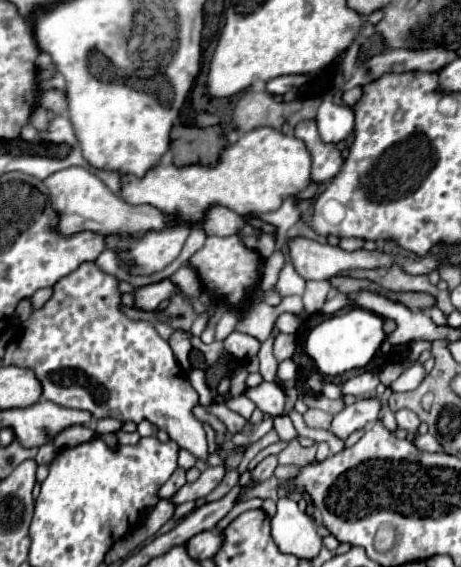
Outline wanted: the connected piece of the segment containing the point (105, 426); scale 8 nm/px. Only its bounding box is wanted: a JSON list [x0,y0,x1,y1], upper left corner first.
[95,419,123,437]

